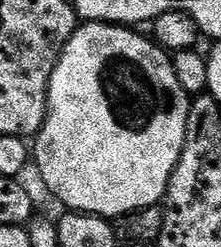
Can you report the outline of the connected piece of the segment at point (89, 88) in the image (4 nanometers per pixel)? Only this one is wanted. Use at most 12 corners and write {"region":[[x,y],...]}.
{"region":[[83,22],[33,164],[64,209],[156,207],[192,97],[150,35]]}

